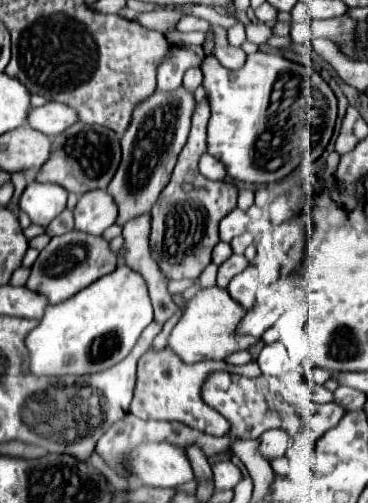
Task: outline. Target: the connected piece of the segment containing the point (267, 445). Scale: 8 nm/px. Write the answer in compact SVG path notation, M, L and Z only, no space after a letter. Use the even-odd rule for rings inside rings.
M271 429L271 431L265 431L261 437L259 437L259 449L261 449L261 455L271 461L271 457L277 457L277 455L283 455L285 449L287 449L287 441L289 441L289 435L281 429Z

